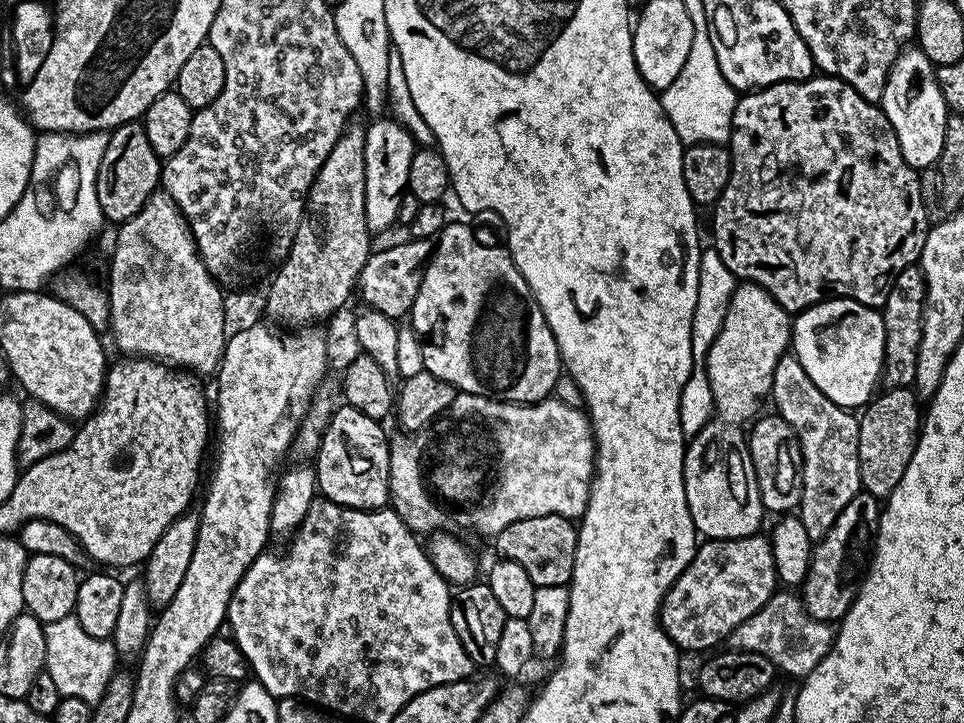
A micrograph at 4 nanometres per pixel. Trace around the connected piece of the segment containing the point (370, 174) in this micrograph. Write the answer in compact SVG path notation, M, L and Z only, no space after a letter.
M376 118L366 128L366 222L369 233L384 232L400 219L400 199L408 186L410 158L418 144L396 120Z

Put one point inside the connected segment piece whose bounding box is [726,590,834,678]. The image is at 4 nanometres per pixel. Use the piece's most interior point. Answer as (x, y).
(784, 632)

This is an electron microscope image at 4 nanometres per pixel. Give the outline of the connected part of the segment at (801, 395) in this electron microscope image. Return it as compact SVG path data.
M785 354L778 366L774 366L770 400L776 403L778 415L790 422L800 443L804 473L798 515L813 542L821 540L826 530L834 526L838 514L846 510L846 502L857 499L862 492L858 470L859 419L849 409L830 402L830 398L810 382L810 374L802 370L802 362L798 362L794 354Z

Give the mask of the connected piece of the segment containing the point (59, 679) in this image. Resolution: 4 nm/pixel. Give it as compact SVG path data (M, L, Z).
M73 614L44 625L46 638L45 671L50 674L60 696L79 698L95 706L109 686L110 678L118 668L116 648L111 639L98 639L82 629Z

